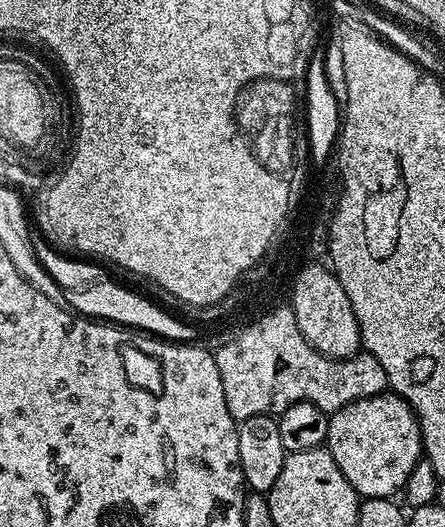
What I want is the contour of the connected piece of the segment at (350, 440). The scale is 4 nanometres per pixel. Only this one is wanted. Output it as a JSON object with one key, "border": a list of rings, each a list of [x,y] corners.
{"border":[[[381,394],[362,398],[342,406],[331,413],[328,418],[328,438],[326,441],[328,453],[338,462],[338,470],[346,474],[346,482],[354,486],[354,490],[361,497],[382,496],[395,497],[396,491],[407,485],[414,466],[422,458],[424,439],[420,436],[420,423],[412,413],[412,407],[401,396],[395,394]]]}

